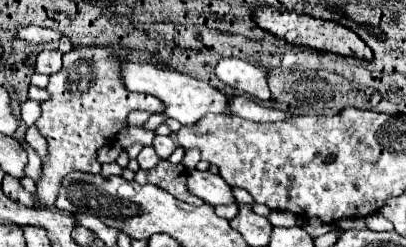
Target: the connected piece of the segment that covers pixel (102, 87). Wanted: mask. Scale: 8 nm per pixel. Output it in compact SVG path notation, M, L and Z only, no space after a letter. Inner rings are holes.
M125 45L77 47L63 55L63 69L51 75L47 85L51 99L41 103L43 113L35 123L49 145L47 157L43 161L43 175L37 181L37 197L41 205L45 207L55 205L61 179L69 171L85 171L85 173L101 171L101 163L97 161L97 151L103 145L117 139L117 133L127 125L127 115L131 111L135 109L149 113L165 111L165 105L157 97L125 89L119 77L119 61L135 61L135 63L149 63L175 69L169 63L161 61L157 55L151 55L143 49L131 49Z

